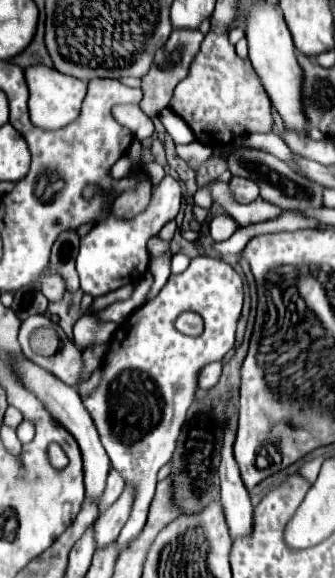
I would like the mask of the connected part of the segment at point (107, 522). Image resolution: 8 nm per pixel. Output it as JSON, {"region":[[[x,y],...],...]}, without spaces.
{"region":[[[125,487],[123,495],[113,503],[113,507],[105,509],[93,525],[95,549],[107,547],[109,543],[113,543],[117,539],[121,527],[125,525],[125,521],[129,517],[131,505],[133,505],[133,491],[131,491],[131,487]]]}

